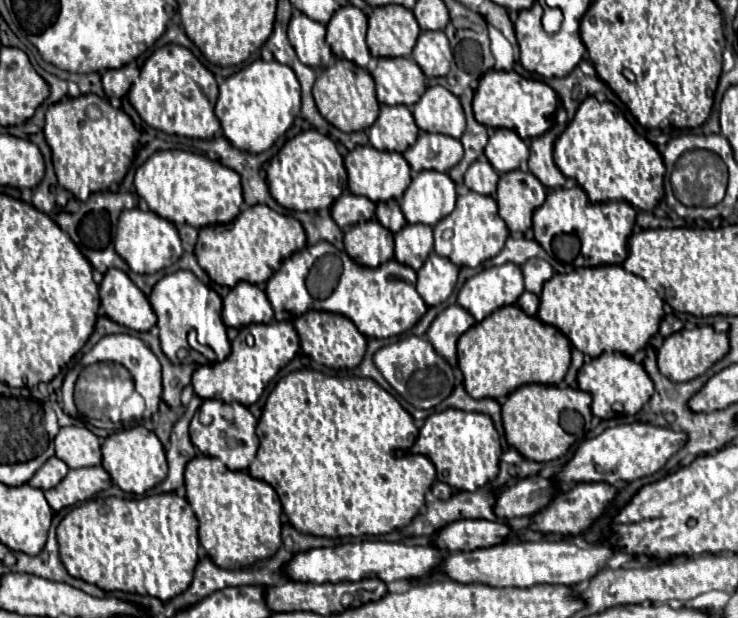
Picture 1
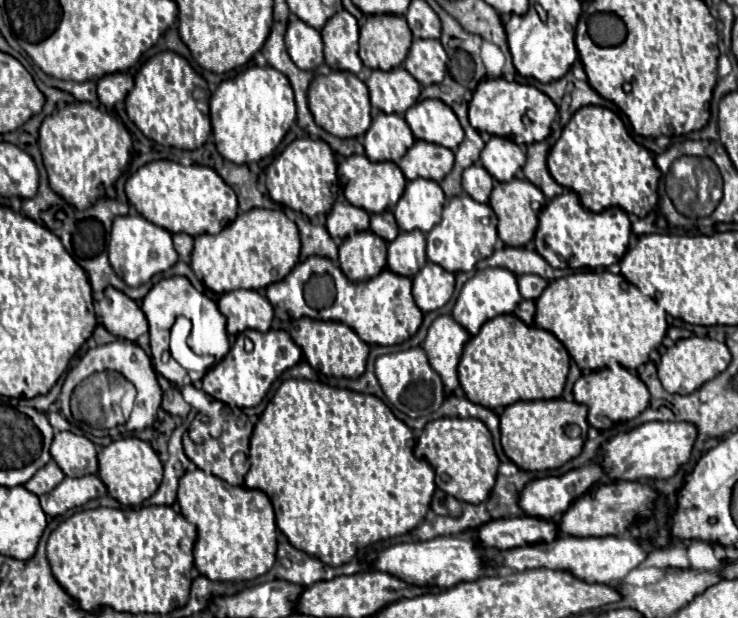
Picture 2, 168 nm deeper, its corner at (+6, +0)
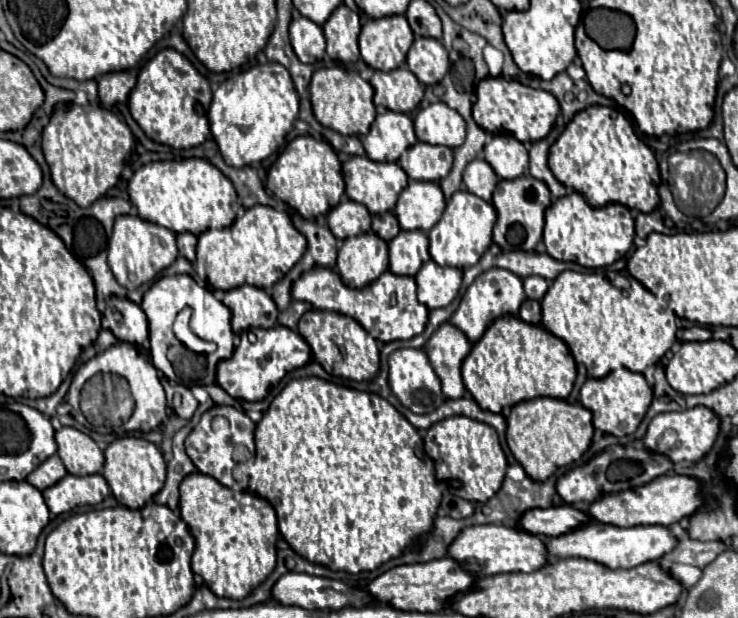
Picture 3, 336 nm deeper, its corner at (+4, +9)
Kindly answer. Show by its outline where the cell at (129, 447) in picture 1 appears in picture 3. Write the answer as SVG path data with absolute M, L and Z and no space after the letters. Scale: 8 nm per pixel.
M130 435L120 437L106 447L104 457L106 457L106 463L104 463L102 475L108 481L114 497L120 505L130 507L130 509L138 509L162 489L162 483L166 479L164 477L166 461L154 443L140 439L140 437L130 437Z

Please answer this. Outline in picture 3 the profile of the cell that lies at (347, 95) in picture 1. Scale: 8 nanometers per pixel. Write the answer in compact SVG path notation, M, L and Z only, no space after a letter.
M322 67L316 69L310 83L310 101L316 119L342 135L366 135L374 117L376 109L372 103L372 85L364 81L354 67Z

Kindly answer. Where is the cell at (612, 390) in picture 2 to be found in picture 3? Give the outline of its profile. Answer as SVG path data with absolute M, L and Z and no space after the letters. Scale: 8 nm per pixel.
M624 367L614 369L602 379L588 377L580 389L580 403L592 411L592 423L596 429L604 433L612 433L616 437L630 435L640 425L652 401L652 387L646 383L642 373L632 373Z

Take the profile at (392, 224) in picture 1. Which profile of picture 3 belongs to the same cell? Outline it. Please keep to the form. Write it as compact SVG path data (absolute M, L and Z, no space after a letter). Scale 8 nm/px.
M380 213L380 215L374 215L372 217L372 231L376 235L382 235L382 239L390 241L394 239L394 235L398 235L400 231L400 225L398 225L398 219L394 217L394 213Z

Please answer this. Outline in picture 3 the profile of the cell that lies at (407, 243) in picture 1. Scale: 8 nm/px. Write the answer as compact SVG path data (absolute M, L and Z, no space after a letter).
M400 231L390 243L390 271L414 277L428 255L428 237L424 231Z

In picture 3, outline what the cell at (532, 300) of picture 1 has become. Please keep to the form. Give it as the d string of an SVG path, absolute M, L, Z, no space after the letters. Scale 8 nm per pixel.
M526 299L520 307L520 319L526 321L526 323L532 323L532 325L540 325L540 301L536 299Z

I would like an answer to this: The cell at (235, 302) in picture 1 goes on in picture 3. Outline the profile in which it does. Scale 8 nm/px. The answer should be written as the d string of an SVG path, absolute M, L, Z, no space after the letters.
M240 285L224 293L224 305L232 311L232 329L246 331L252 327L274 327L276 325L276 303L260 287Z

